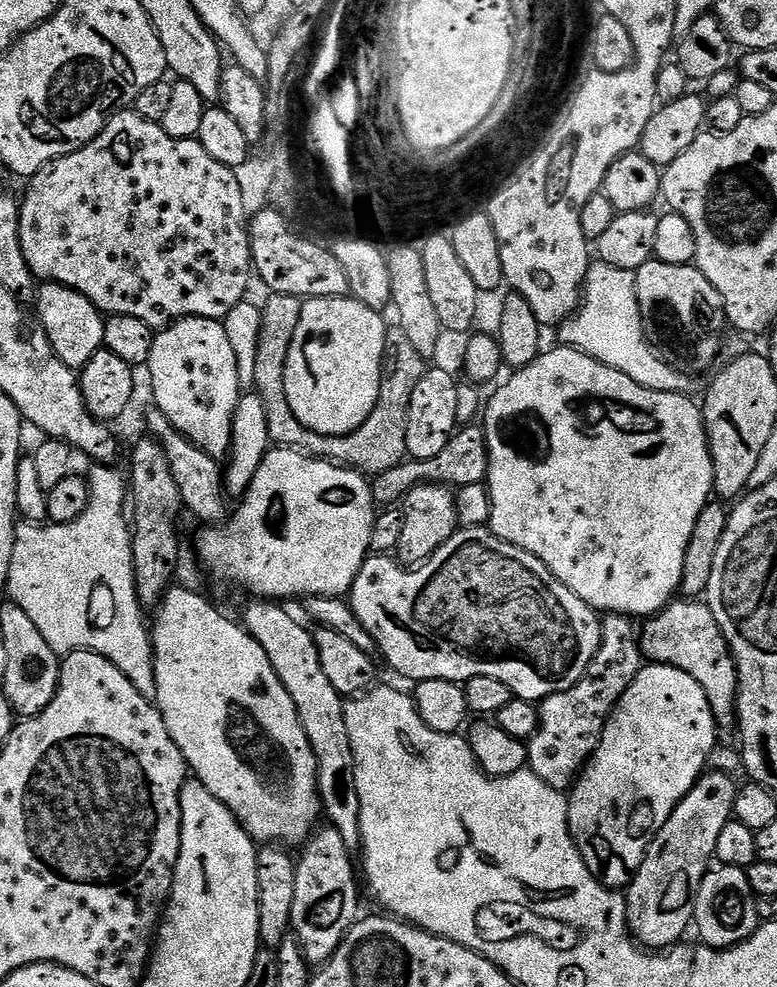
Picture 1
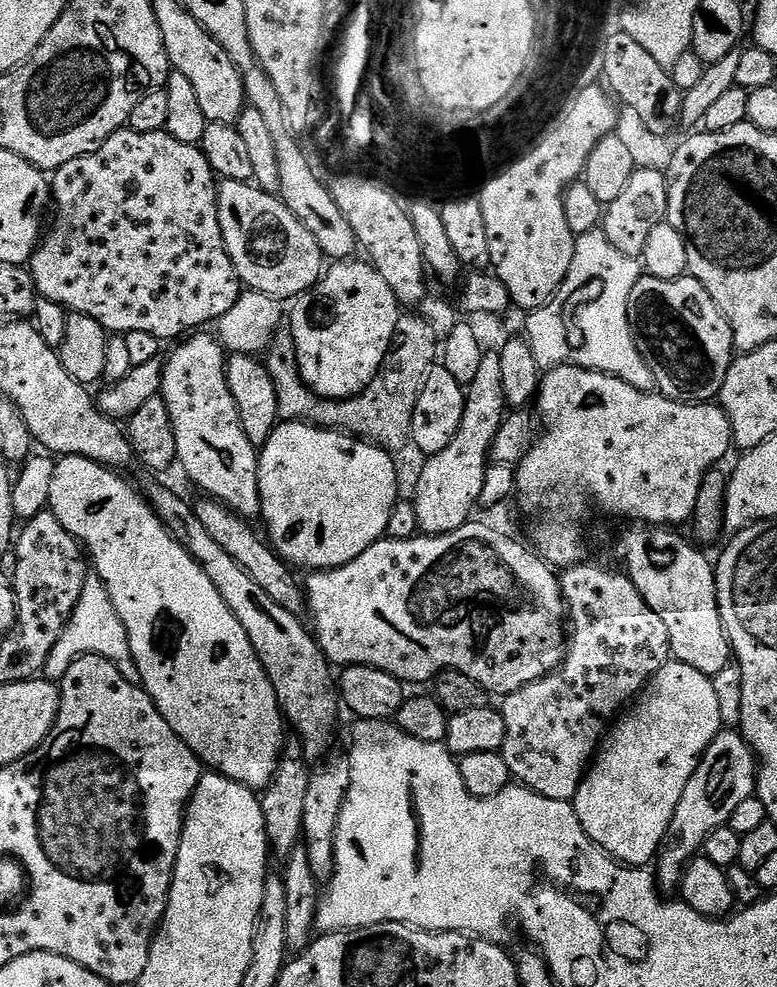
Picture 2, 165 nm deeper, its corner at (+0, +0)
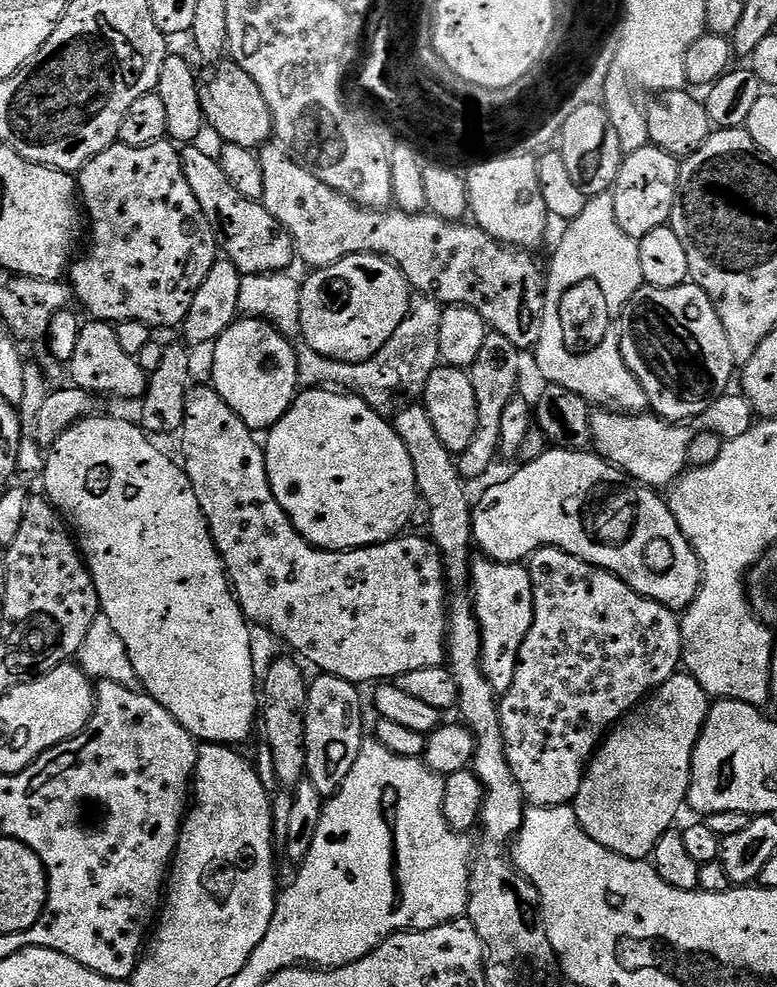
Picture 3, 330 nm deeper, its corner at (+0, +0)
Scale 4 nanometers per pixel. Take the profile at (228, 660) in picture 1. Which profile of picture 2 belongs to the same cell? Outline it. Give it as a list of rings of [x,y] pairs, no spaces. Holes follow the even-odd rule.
[[[65,456],[57,459],[54,482],[50,482],[48,508],[58,518],[58,522],[62,522],[62,526],[66,526],[66,530],[73,538],[80,541],[90,557],[90,564],[95,575],[99,576],[102,583],[108,587],[110,602],[114,606],[122,626],[126,626],[130,654],[134,658],[134,666],[138,666],[140,684],[154,702],[156,709],[162,714],[162,718],[166,718],[170,730],[174,730],[174,734],[180,737],[182,742],[186,742],[186,746],[190,746],[190,750],[200,759],[201,765],[207,766],[213,772],[219,772],[221,776],[230,778],[234,782],[245,784],[247,788],[263,790],[276,777],[280,753],[286,747],[286,739],[284,740],[286,721],[283,712],[280,711],[278,698],[274,694],[274,686],[270,682],[250,638],[246,638],[246,630],[242,630],[242,622],[238,622],[238,618],[234,618],[230,606],[226,606],[226,602],[222,602],[222,594],[218,594],[218,590],[214,590],[214,582],[210,582],[210,578],[206,578],[200,563],[170,535],[168,527],[160,520],[159,512],[153,510],[143,491],[139,487],[135,488],[130,481],[123,480],[120,476],[123,475],[119,471],[105,468],[103,464],[94,462],[90,458]]]

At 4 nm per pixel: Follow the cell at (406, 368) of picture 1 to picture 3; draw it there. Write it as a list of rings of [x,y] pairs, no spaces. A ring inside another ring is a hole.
[[[419,294],[413,295],[406,318],[402,318],[402,326],[398,326],[398,330],[394,330],[394,334],[390,334],[390,342],[386,342],[386,346],[382,346],[382,350],[378,350],[378,354],[374,354],[374,358],[366,358],[357,364],[326,358],[322,354],[318,354],[318,350],[314,350],[308,344],[297,343],[295,350],[300,384],[304,388],[330,388],[347,392],[353,396],[361,396],[375,412],[380,413],[385,418],[391,417],[405,407],[409,401],[423,393],[426,378],[430,378],[430,374],[441,363],[440,351],[438,350],[438,333],[442,326],[443,313],[444,308],[434,298]]]

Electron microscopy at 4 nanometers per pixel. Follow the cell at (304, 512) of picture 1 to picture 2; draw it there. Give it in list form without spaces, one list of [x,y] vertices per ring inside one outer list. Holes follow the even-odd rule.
[[[280,422],[259,449],[258,459],[262,521],[268,527],[266,540],[281,560],[297,569],[341,568],[354,562],[358,554],[370,550],[370,546],[385,539],[390,510],[394,510],[397,500],[402,496],[400,476],[392,461],[395,460],[393,453],[351,434],[334,432],[331,428]]]

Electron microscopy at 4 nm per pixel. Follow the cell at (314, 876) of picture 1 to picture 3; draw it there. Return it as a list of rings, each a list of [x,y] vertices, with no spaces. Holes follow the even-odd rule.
[[[323,674],[317,675],[317,680],[314,679],[308,685],[308,697],[306,698],[306,710],[304,711],[304,725],[306,726],[306,734],[304,735],[304,749],[306,750],[306,778],[310,782],[314,782],[314,786],[318,789],[318,794],[322,794],[325,798],[332,796],[335,792],[342,786],[342,782],[346,782],[346,774],[350,774],[350,769],[354,766],[354,761],[358,759],[358,750],[362,750],[362,746],[364,745],[364,741],[366,739],[366,733],[364,733],[364,708],[360,705],[360,692],[361,689],[357,687],[355,684],[351,684],[350,682],[346,682],[342,678],[338,678],[337,676],[325,676]]]

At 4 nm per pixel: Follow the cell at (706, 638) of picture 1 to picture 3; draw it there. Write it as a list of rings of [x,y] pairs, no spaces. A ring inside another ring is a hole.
[[[549,447],[547,452],[542,454],[542,458],[534,458],[534,462],[520,464],[517,472],[513,476],[508,476],[504,481],[498,482],[488,487],[484,494],[475,501],[472,512],[472,535],[477,549],[489,560],[497,560],[503,564],[519,564],[527,561],[532,553],[539,548],[560,548],[566,554],[574,554],[574,558],[582,558],[587,564],[593,564],[599,568],[604,568],[607,572],[613,572],[622,582],[626,582],[638,594],[649,596],[654,602],[666,606],[672,612],[683,613],[688,605],[694,602],[694,598],[700,592],[700,560],[696,556],[696,551],[692,549],[692,544],[684,537],[674,514],[668,509],[668,501],[657,489],[642,486],[639,480],[627,472],[617,468],[615,464],[608,463],[603,456],[592,450],[577,450],[575,448]]]

